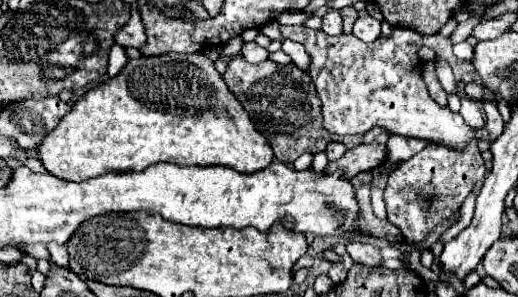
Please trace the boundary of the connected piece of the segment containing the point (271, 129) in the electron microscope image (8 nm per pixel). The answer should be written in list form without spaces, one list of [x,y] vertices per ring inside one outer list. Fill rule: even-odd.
[[[236,55],[228,61],[228,67],[222,79],[228,85],[228,89],[236,95],[236,99],[242,103],[252,123],[268,139],[280,163],[292,163],[298,155],[306,151],[310,153],[324,151],[332,141],[344,141],[348,149],[362,143],[360,135],[338,137],[338,135],[330,135],[328,131],[322,131],[320,99],[314,91],[314,83],[294,63],[278,65],[272,61],[262,61],[258,65],[252,65],[252,63],[246,63],[242,55]]]

